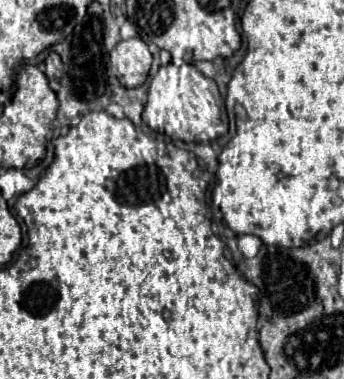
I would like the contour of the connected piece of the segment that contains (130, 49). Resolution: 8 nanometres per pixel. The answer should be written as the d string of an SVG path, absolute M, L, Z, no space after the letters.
M128 39L120 41L112 53L110 53L110 63L116 79L124 87L138 87L148 79L148 71L152 65L152 53L148 45L140 39Z

